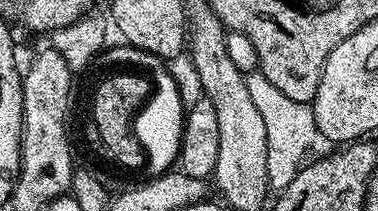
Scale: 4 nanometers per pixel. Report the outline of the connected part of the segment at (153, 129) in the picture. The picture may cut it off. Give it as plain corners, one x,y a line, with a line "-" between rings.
125,43
118,47
111,46
99,54
98,63
104,67
118,65
122,60
132,61
140,65
147,74
152,76
153,91
145,105
139,110
135,118
134,133
137,135
138,142
146,152
146,169
151,176
161,176
167,172
176,162
179,147
182,145
183,123
185,121
185,106
180,99
180,91
173,75
168,71
163,58
152,55
143,49
136,48

